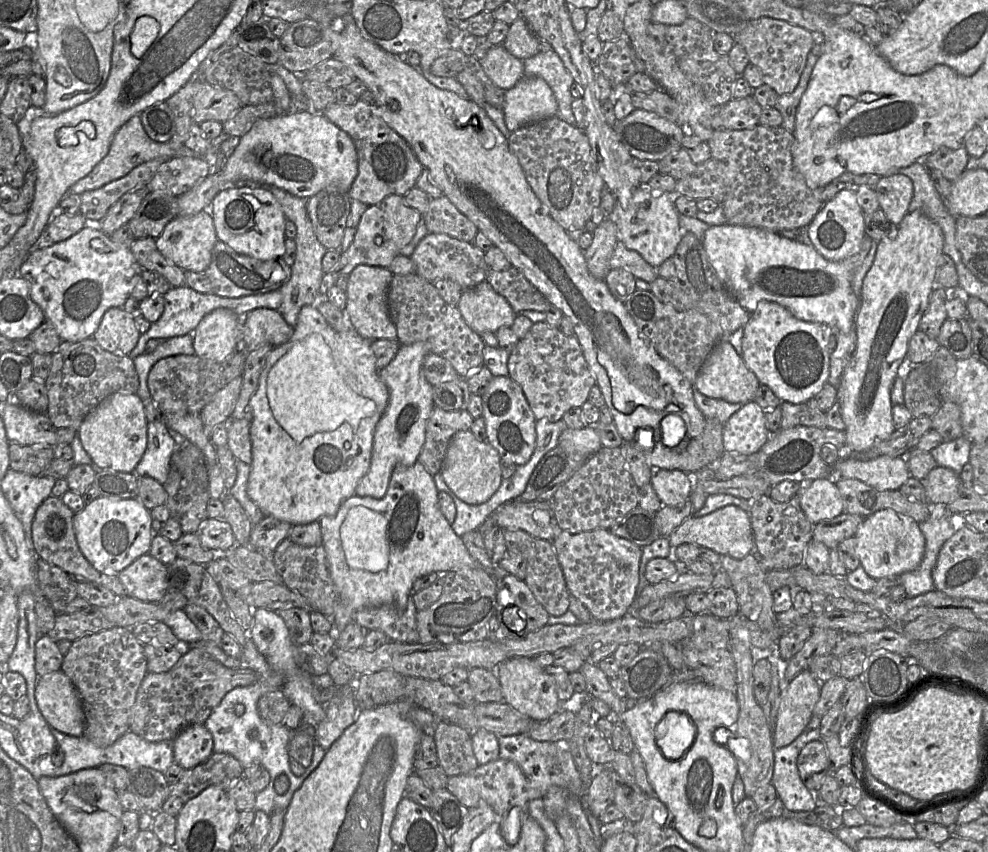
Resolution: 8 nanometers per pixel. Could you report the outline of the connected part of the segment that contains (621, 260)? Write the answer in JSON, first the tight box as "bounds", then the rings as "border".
{"bounds":[609,240,659,283],"border":[[[620,240],[615,245],[609,266],[611,269],[623,268],[631,272],[636,279],[647,283],[654,281],[659,276],[657,268],[647,263],[636,251],[626,248]]]}

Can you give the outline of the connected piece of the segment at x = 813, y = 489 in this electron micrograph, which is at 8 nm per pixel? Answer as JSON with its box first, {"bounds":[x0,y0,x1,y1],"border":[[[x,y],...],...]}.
{"bounds":[800,477,844,525],"border":[[[834,477],[804,484],[800,492],[800,506],[814,525],[844,513],[844,503]]]}

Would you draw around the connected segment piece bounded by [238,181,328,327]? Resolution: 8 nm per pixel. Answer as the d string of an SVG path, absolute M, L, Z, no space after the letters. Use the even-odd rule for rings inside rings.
M244 181L238 185L266 187L279 202L286 218L293 222L296 226L297 232L294 238L294 241L296 242L296 258L291 266L290 279L279 288L279 291L282 294L282 304L277 310L283 316L285 321L294 327L302 307L309 304L313 304L316 307L318 301L321 299L327 299L324 295L320 294L320 286L324 275L322 269L322 258L328 249L319 242L314 233L312 223L307 213L307 199L295 196L275 186L263 186L251 181Z

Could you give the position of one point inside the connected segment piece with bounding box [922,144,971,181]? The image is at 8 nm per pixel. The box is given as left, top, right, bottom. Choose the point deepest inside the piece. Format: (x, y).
(951, 162)

